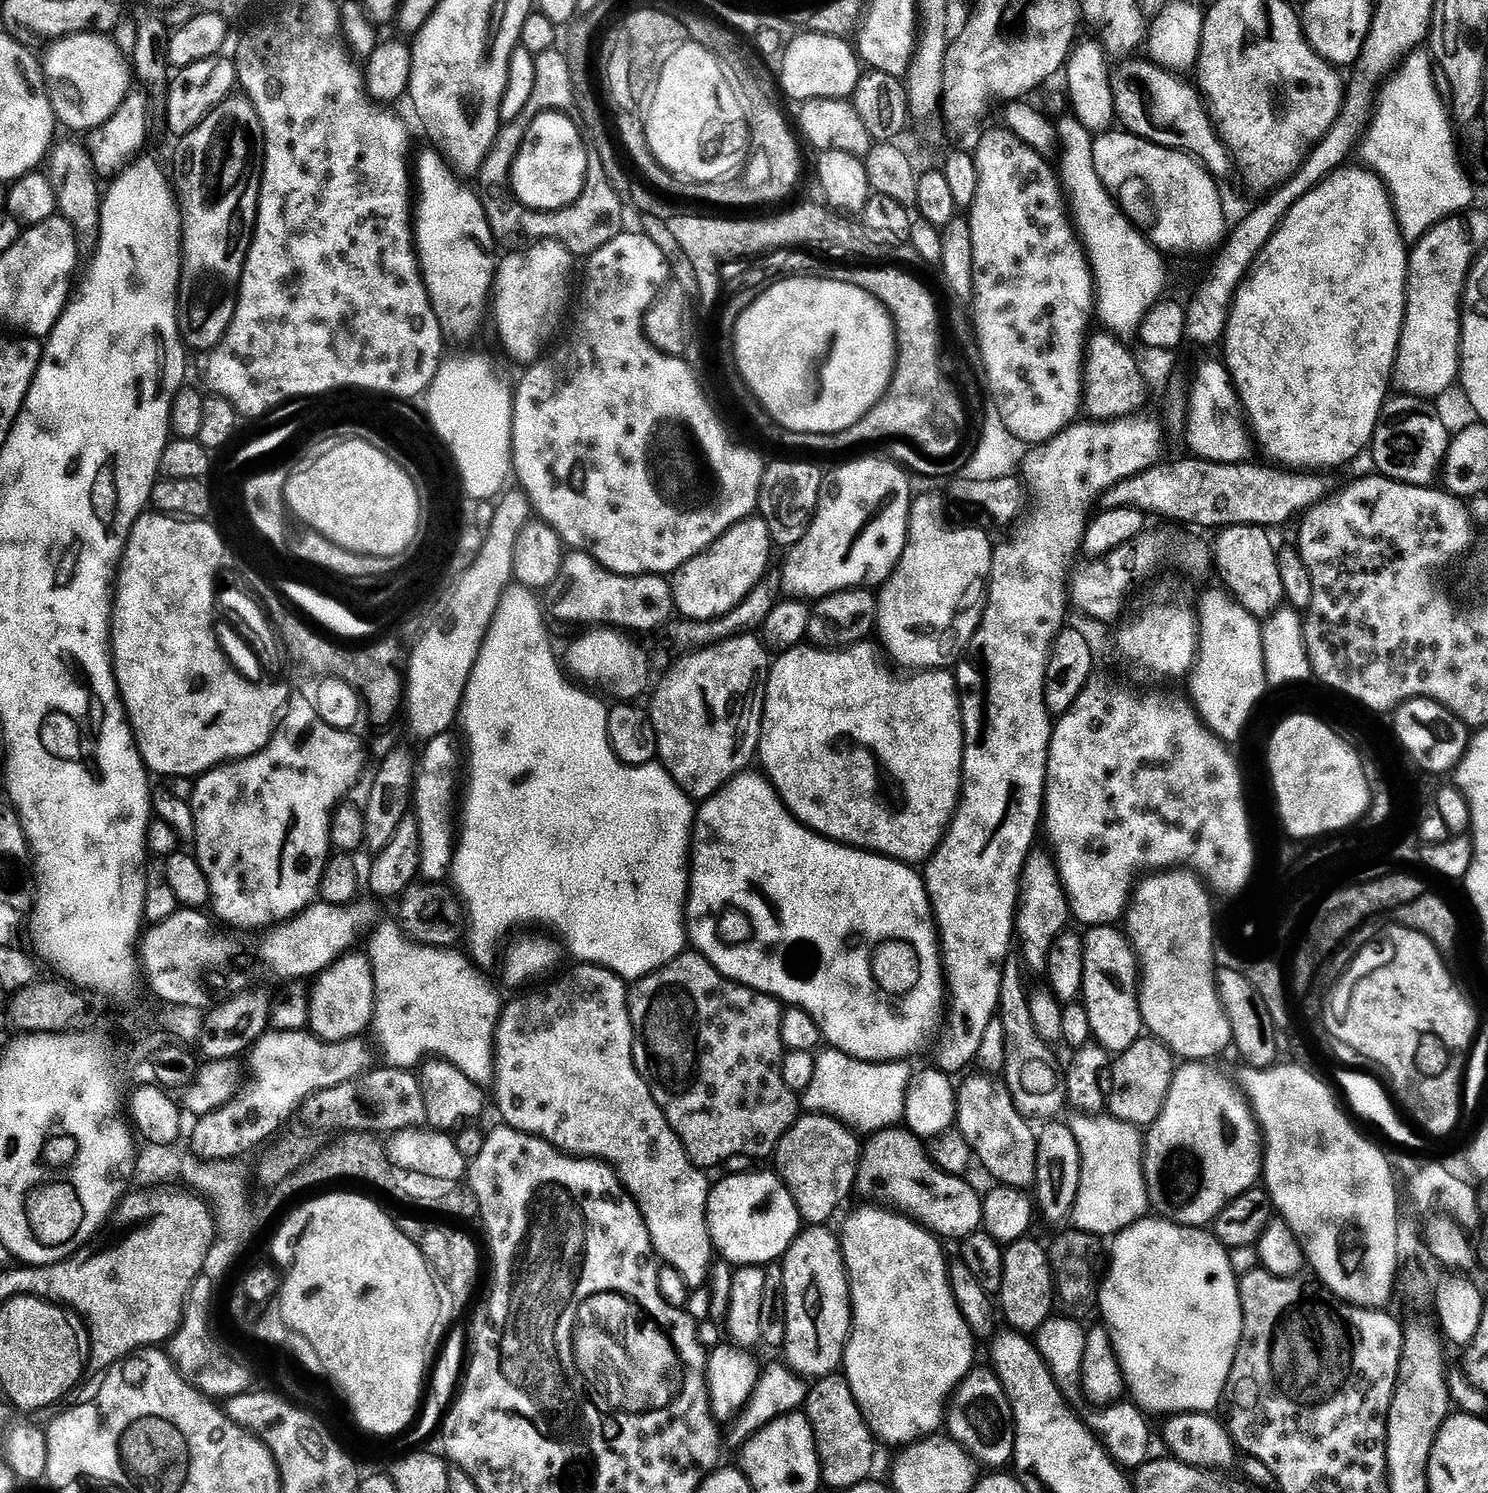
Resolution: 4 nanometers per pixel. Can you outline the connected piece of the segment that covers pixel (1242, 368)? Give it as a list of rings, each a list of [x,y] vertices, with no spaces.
[[[1360,166],[1348,167],[1337,168],[1317,188],[1311,188],[1286,214],[1268,245],[1256,257],[1250,275],[1237,290],[1236,299],[1233,300],[1228,313],[1228,329],[1224,332],[1222,341],[1223,359],[1232,373],[1232,383],[1238,389],[1240,403],[1254,429],[1255,439],[1256,436],[1260,439],[1260,448],[1273,460],[1273,465],[1283,466],[1288,470],[1336,468],[1339,464],[1350,463],[1356,455],[1359,457],[1371,445],[1372,435],[1380,422],[1380,412],[1384,408],[1385,400],[1390,396],[1388,384],[1390,388],[1394,380],[1396,351],[1400,349],[1400,331],[1404,325],[1404,298],[1408,291],[1410,248],[1400,232],[1392,197],[1380,177]]]

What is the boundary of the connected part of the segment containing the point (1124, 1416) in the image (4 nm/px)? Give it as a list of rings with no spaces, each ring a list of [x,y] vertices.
[[[1053,1314],[1035,1332],[1034,1343],[1056,1377],[1056,1385],[1062,1390],[1064,1399],[1083,1415],[1085,1424],[1100,1437],[1101,1444],[1108,1449],[1113,1460],[1125,1470],[1135,1470],[1148,1463],[1148,1447],[1152,1444],[1152,1432],[1148,1429],[1149,1417],[1135,1403],[1115,1402],[1107,1406],[1090,1406],[1088,1397],[1084,1395],[1082,1354],[1086,1351],[1085,1325],[1078,1320],[1069,1320],[1063,1314]]]

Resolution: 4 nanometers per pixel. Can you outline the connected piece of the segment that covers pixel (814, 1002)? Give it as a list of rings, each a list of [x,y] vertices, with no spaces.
[[[745,770],[734,777],[725,788],[703,801],[695,813],[686,901],[686,932],[690,937],[691,947],[705,956],[728,980],[765,992],[785,1005],[802,1008],[806,1014],[810,1014],[810,1018],[814,1018],[814,1022],[820,1027],[821,1037],[827,1043],[829,1040],[832,1043],[829,1045],[835,1051],[855,1056],[858,1060],[868,1060],[868,1040],[876,1040],[876,1036],[872,1036],[872,980],[868,980],[868,944],[872,944],[872,940],[880,940],[880,936],[908,936],[908,940],[916,940],[916,944],[928,944],[928,956],[942,956],[938,932],[933,924],[932,904],[928,901],[928,889],[915,867],[890,860],[886,856],[838,844],[801,824],[788,811],[771,783],[759,771],[752,771]]]

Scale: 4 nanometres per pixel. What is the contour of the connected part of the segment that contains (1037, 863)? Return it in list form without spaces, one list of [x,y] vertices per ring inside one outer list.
[[[1033,850],[1028,854],[1024,864],[1024,875],[1020,890],[1020,902],[1016,914],[1015,935],[1018,944],[1024,947],[1022,960],[1034,971],[1043,973],[1048,967],[1048,955],[1054,942],[1069,927],[1070,909],[1068,895],[1064,892],[1064,883],[1060,881],[1060,872],[1056,868],[1055,859],[1047,851]]]

